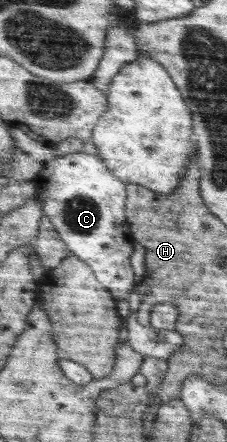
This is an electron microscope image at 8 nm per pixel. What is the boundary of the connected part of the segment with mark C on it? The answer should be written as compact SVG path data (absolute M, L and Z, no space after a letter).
M70 153L45 162L45 167L34 178L36 199L43 214L51 221L73 258L79 258L90 266L98 282L110 291L116 303L120 298L128 300L136 285L130 255L134 237L125 215L127 183L118 180L96 154Z

